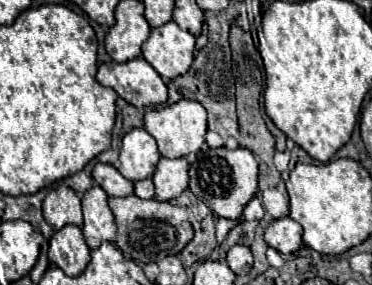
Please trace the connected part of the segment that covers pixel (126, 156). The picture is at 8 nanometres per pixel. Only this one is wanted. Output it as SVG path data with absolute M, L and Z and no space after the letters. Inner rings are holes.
M134 128L122 138L118 170L132 182L152 178L158 158L160 152L156 148L156 140L144 128Z

